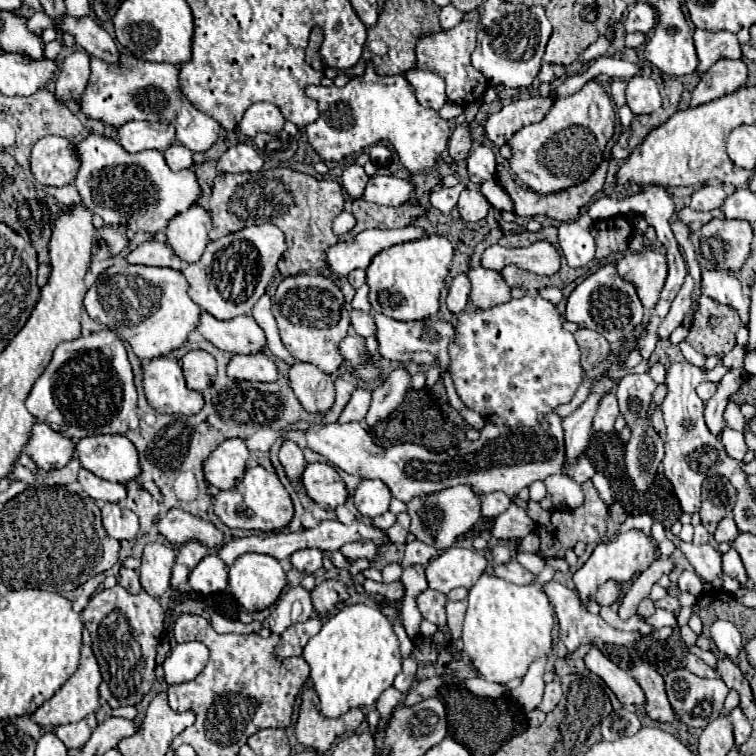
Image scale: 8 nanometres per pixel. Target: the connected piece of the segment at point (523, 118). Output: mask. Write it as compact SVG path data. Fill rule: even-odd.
M530 96L504 106L500 112L488 118L486 136L496 146L506 144L522 126L540 122L548 114L552 102L554 98L548 98L548 96Z

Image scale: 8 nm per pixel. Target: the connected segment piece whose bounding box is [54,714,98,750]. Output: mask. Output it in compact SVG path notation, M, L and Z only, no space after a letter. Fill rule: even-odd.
M88 714L84 720L74 722L74 724L64 724L64 726L56 726L54 734L64 742L64 746L68 750L80 750L88 740L90 734L94 732L94 728L98 726L96 716Z

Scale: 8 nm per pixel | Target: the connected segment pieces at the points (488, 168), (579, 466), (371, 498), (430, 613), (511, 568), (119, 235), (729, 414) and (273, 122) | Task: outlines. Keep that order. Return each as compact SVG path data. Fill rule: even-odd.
M478 146L470 152L468 156L468 174L470 180L474 184L482 184L490 178L494 178L494 170L496 170L496 156L492 152L492 148L488 146Z
M582 456L574 466L568 466L568 470L566 470L566 474L570 476L570 478L574 478L576 482L586 482L586 480L592 480L592 476L594 476L594 466L586 460L586 456Z
M362 480L362 484L356 488L354 504L362 516L376 518L388 512L392 494L386 490L386 484L382 480Z
M424 590L416 596L418 610L426 620L440 626L442 630L448 630L446 626L446 596L436 590Z
M506 562L506 564L500 564L500 566L494 566L496 570L496 576L498 578L504 578L508 582L514 582L514 584L532 584L534 582L534 574L530 574L528 570L524 570L518 562Z
M102 226L102 230L100 230L100 242L102 244L108 244L110 246L110 252L116 256L128 244L126 232L128 230L124 226Z
M728 402L728 406L726 406L726 414L724 414L724 422L726 422L726 426L728 428L732 428L732 430L744 430L744 424L746 424L746 420L744 420L744 416L742 416L742 412L740 412L740 406L736 404L736 402Z
M270 102L252 104L238 124L238 130L250 138L254 138L258 132L276 134L282 128L284 128L284 116L282 116L280 108Z

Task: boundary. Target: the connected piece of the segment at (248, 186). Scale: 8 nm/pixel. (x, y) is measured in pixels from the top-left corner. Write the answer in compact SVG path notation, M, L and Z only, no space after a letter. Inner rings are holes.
M290 168L260 170L254 174L222 174L212 186L210 238L218 240L254 222L270 222L278 226L288 240L288 250L278 262L282 276L326 270L326 248L340 242L340 236L332 232L332 220L342 212L342 206L342 190L334 180L316 180Z

